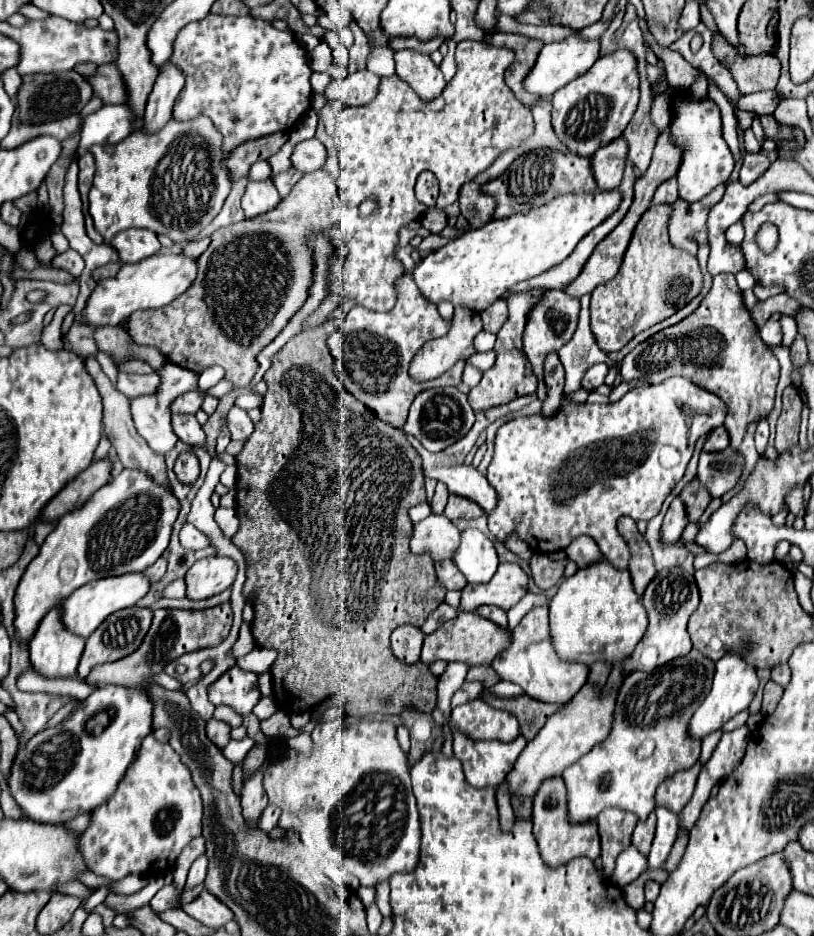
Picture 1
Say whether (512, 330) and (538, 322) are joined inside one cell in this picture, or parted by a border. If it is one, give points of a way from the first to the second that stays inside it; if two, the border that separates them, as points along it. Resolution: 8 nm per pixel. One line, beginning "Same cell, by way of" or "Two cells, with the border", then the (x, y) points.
Two cells, with the border (523, 335), (529, 311), (535, 306), (536, 300), (544, 293), (544, 290)

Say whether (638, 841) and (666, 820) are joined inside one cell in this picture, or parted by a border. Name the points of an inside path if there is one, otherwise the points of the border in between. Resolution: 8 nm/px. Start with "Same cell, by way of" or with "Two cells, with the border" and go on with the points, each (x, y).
Two cells, with the border (648, 856), (656, 833), (656, 813), (654, 812)

